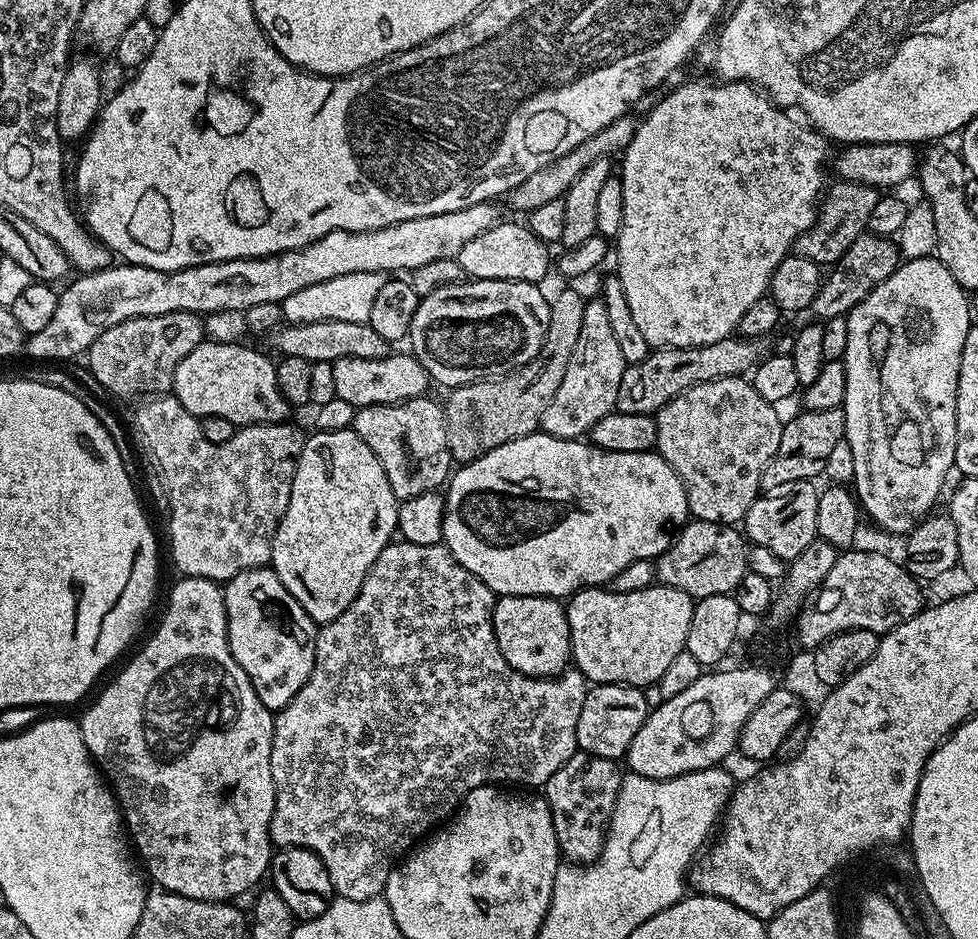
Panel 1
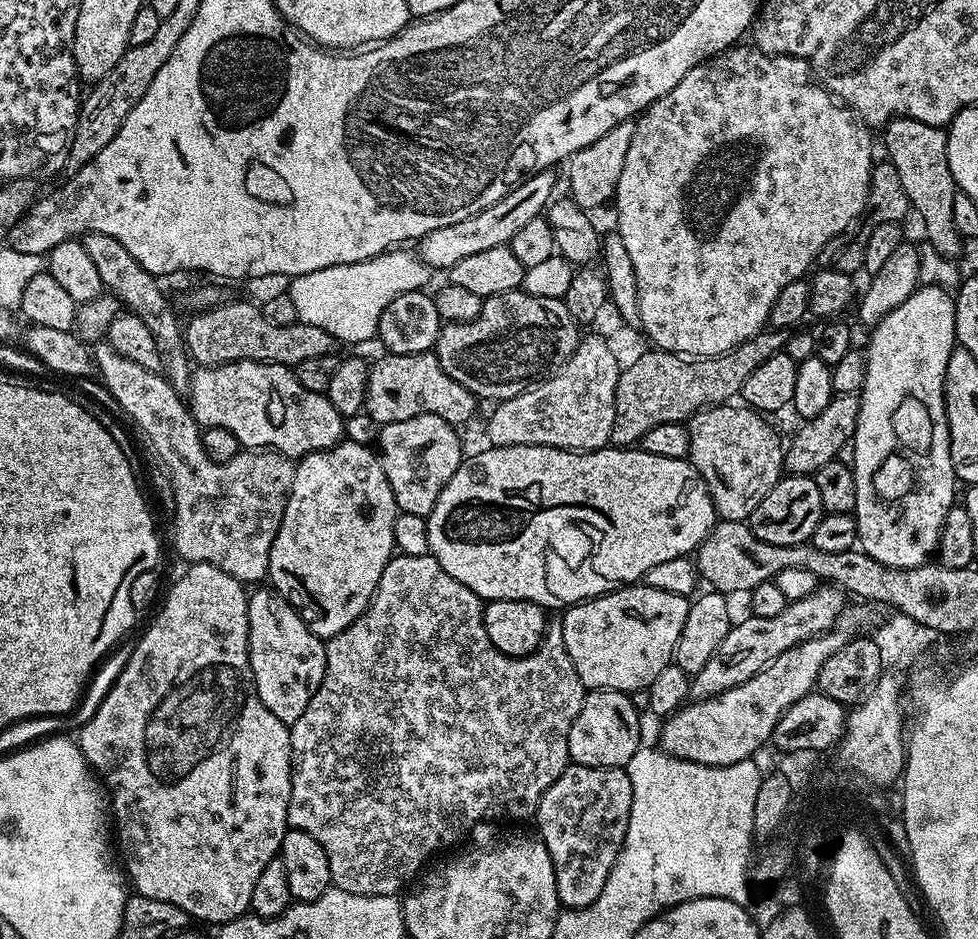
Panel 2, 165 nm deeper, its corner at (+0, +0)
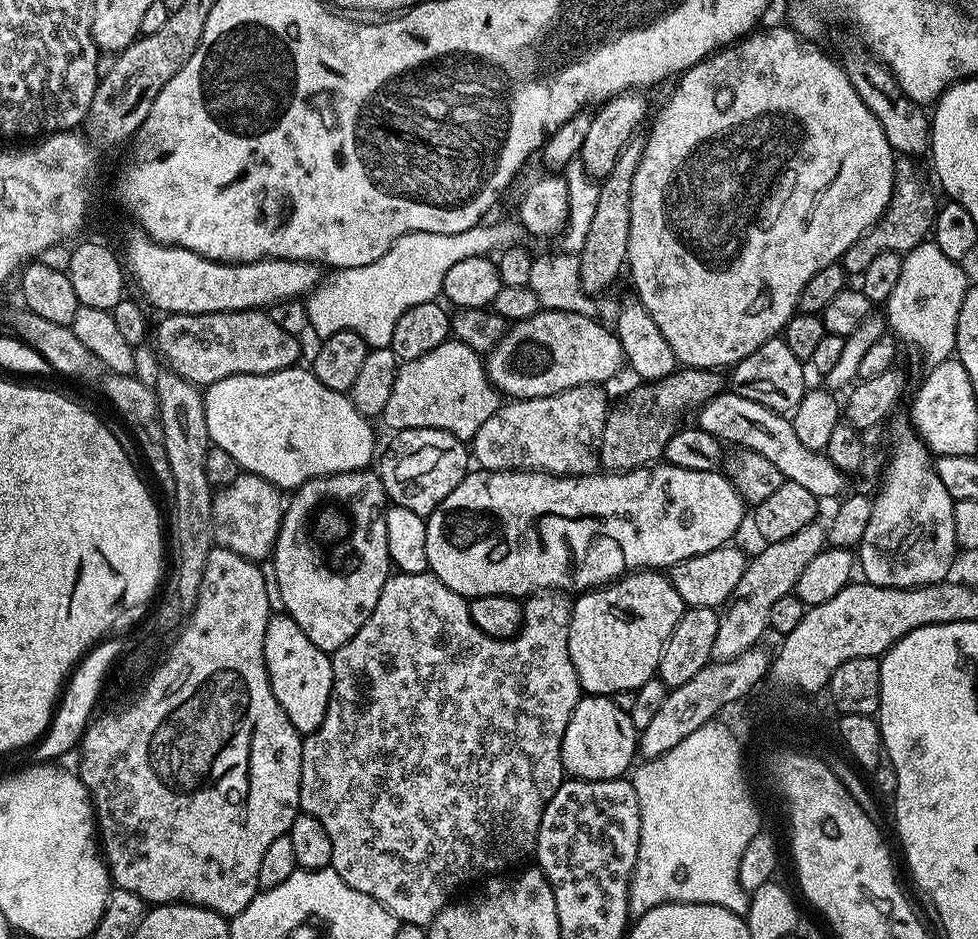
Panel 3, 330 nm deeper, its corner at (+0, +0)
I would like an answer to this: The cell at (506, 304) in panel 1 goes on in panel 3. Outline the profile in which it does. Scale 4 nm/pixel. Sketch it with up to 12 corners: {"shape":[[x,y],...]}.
{"shape":[[541,310],[486,356],[505,397],[529,400],[625,367],[615,331]]}

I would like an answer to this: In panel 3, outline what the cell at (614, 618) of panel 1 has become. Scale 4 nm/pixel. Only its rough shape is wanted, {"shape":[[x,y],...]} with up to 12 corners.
{"shape":[[640,570],[575,597],[570,662],[589,696],[657,675],[686,605]]}

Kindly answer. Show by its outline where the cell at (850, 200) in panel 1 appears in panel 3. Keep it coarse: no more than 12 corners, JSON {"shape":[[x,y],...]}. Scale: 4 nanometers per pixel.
{"shape":[[897,155],[886,210],[842,263],[859,277],[883,252],[929,239],[938,199]]}

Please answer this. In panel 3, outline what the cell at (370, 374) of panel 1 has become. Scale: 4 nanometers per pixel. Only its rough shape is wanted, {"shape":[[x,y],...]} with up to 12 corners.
{"shape":[[449,338],[397,367],[382,421],[468,442],[501,403]]}

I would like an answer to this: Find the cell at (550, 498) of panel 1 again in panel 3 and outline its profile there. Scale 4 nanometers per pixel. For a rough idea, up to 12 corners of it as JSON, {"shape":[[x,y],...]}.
{"shape":[[667,462],[469,471],[426,518],[465,598],[718,550],[745,501]]}

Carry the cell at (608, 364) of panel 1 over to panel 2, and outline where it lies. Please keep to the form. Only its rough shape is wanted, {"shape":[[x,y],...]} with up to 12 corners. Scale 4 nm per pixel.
{"shape":[[588,334],[555,374],[499,401],[489,445],[593,452],[622,369]]}

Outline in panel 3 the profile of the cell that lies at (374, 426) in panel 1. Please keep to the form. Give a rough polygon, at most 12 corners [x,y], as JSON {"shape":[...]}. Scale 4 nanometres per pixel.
{"shape":[[396,432],[378,465],[393,505],[427,518],[470,471],[469,445]]}

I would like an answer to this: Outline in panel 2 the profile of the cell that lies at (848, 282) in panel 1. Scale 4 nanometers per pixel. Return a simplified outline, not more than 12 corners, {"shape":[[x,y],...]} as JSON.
{"shape":[[761,330],[730,352],[649,349],[623,369],[610,442],[740,396],[781,351]]}

